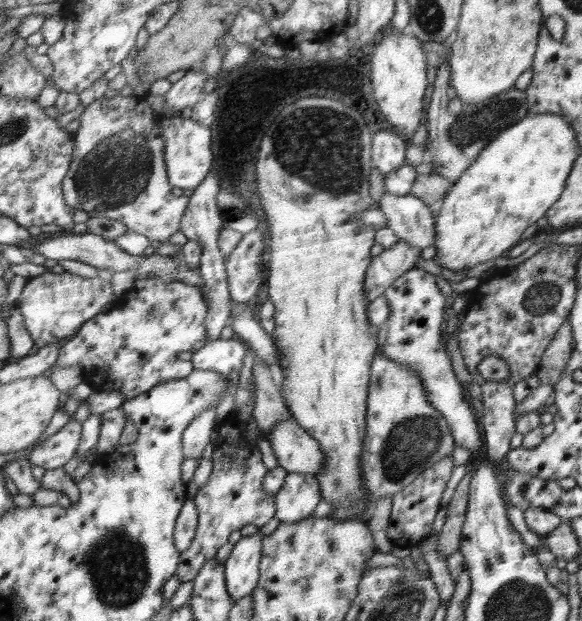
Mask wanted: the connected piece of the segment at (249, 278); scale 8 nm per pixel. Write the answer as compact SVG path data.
M263 229L247 232L226 257L227 285L234 303L248 302L256 294L258 286L262 284L260 256L262 256L264 240L266 238Z

